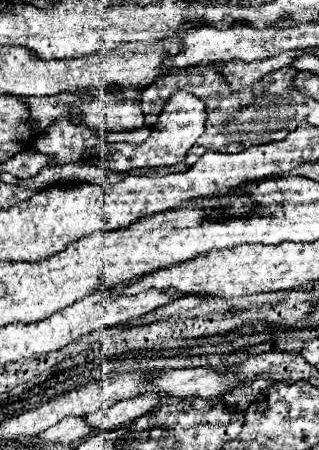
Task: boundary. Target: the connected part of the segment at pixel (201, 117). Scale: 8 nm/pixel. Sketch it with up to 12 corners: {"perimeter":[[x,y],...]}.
{"perimeter":[[186,91],[164,103],[150,137],[130,157],[84,149],[110,171],[184,161],[202,135],[204,103]]}

